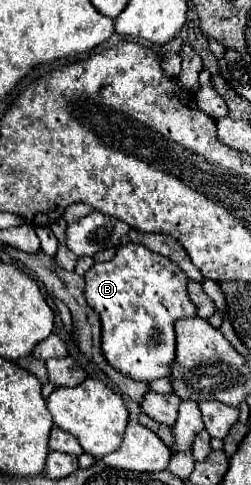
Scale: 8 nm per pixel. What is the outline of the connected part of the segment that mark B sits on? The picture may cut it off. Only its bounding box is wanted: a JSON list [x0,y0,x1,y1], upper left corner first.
[86,244,196,382]

